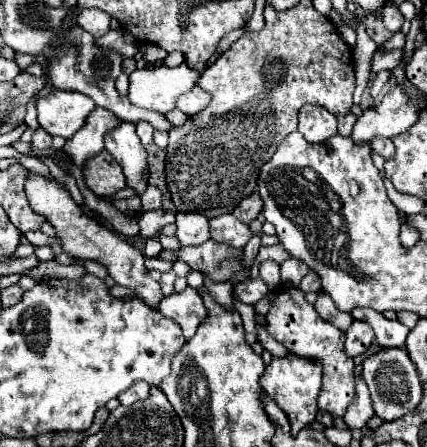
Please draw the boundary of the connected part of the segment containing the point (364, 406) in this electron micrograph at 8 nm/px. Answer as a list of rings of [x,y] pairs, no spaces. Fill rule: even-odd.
[[[355,378],[357,388],[355,388],[355,400],[347,408],[343,420],[349,430],[361,430],[367,426],[367,422],[375,416],[373,414],[373,404],[371,404],[371,394],[361,378]]]

